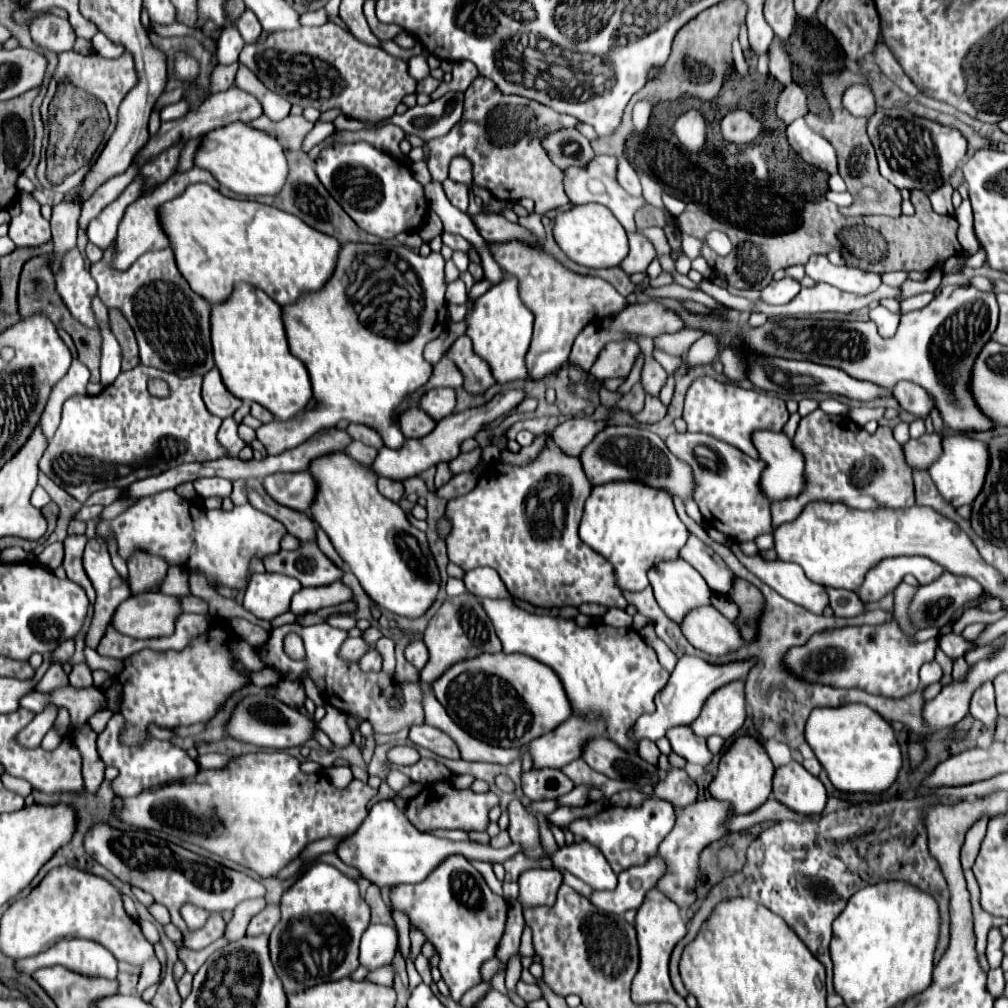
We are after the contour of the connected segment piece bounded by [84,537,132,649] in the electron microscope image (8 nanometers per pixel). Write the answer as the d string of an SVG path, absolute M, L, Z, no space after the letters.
M100 537L88 539L86 549L84 549L84 569L86 569L90 581L92 581L94 589L96 589L96 595L98 595L98 597L96 597L96 603L94 603L92 623L90 623L90 629L88 629L88 633L86 633L86 645L92 647L92 649L96 649L100 643L100 639L102 639L104 633L106 633L106 627L108 627L108 623L110 623L116 607L118 607L124 599L128 599L132 593L128 591L128 579L124 579L124 577L120 577L120 575L116 573L112 561L110 561L106 543L104 543Z

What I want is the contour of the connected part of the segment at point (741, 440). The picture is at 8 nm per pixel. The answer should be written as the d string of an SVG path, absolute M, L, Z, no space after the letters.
M700 377L692 383L686 393L684 415L682 419L688 423L690 433L706 433L724 443L738 447L740 451L756 451L752 443L752 433L758 429L782 431L788 421L786 401L778 397L770 397L758 391L748 391L732 383L720 383L712 377Z

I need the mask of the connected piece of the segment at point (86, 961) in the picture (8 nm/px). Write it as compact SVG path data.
M64 939L56 943L56 947L16 963L16 967L26 973L34 973L46 965L62 965L82 975L106 977L110 980L115 980L118 975L116 957L104 945L88 939Z

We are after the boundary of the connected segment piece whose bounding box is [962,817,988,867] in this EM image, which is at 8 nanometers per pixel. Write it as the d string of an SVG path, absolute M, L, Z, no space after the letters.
M982 817L968 833L966 833L966 841L964 841L964 847L962 847L962 867L972 867L974 865L974 859L980 851L980 843L984 839L984 833L986 833L986 823L988 823L988 817Z

